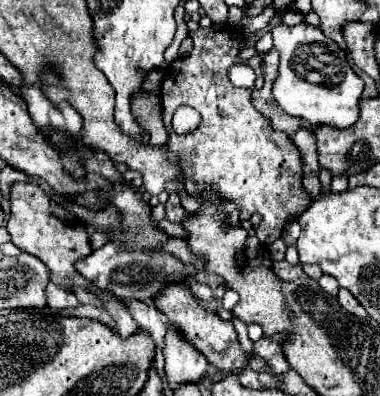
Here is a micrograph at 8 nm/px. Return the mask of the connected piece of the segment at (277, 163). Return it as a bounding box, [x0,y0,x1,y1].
[161,28,311,245]

